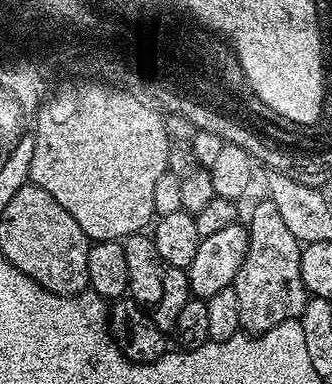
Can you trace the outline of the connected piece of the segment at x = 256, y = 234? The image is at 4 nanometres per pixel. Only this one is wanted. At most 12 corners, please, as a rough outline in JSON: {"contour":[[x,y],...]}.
{"contour":[[270,201],[233,279],[241,331],[300,320],[302,242]]}

